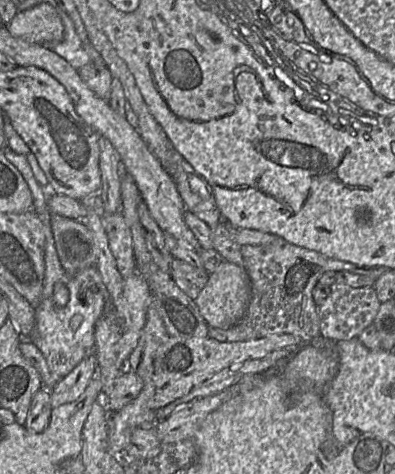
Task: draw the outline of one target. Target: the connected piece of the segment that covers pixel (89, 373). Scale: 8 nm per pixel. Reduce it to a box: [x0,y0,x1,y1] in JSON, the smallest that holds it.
[48,355,96,408]

